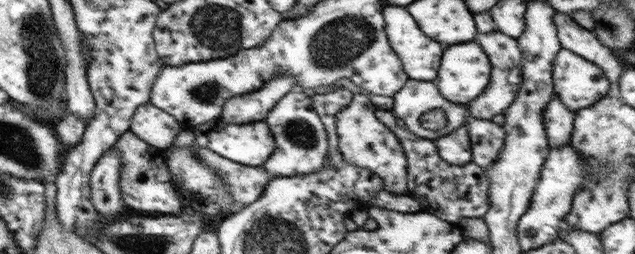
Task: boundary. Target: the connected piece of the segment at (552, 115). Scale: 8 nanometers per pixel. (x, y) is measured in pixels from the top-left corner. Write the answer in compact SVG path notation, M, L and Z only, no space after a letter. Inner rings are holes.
M558 96L550 98L544 108L544 127L550 147L560 147L568 144L574 131L575 112L570 111Z

